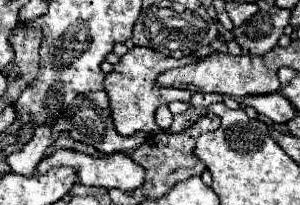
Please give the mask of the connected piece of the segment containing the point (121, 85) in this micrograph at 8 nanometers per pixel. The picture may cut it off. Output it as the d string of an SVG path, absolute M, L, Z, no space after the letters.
M135 46L131 48L115 66L113 72L109 72L105 76L105 92L109 96L109 108L111 108L111 118L113 118L113 126L121 136L133 136L135 132L147 132L147 134L157 134L159 126L155 124L155 110L161 104L171 104L173 100L181 100L181 102L189 102L191 100L191 92L185 90L177 90L177 88L159 88L155 86L155 78L165 72L167 68L179 68L179 66L187 66L191 62L195 62L195 56L187 56L187 58L169 58L165 54L153 52L151 48L143 48L143 46Z

